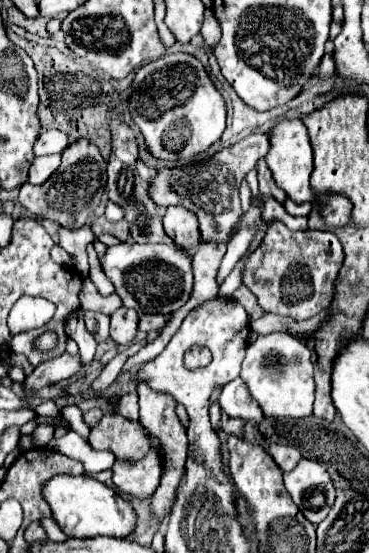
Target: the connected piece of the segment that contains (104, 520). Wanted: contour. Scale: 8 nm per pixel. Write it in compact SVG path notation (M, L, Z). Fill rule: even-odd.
M55 475L43 483L43 499L47 501L53 519L59 523L67 537L127 537L135 527L135 513L131 505L121 499L113 489L105 483L89 479L89 477L75 477L75 475Z

